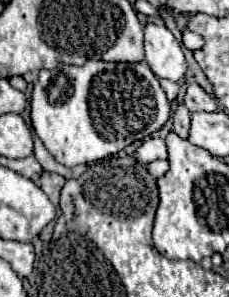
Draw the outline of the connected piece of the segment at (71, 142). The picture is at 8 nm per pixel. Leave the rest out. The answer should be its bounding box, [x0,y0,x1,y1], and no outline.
[30,60,170,166]

